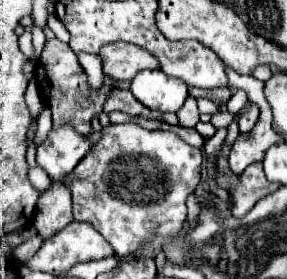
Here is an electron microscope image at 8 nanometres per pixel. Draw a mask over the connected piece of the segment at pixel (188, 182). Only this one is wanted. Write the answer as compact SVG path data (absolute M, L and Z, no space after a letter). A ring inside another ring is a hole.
M108 124L102 128L102 138L82 158L82 162L66 176L66 186L72 192L74 220L90 222L114 248L116 256L126 258L138 250L142 240L156 230L162 240L176 238L186 222L186 198L200 183L202 152L174 132L146 130L138 124Z

